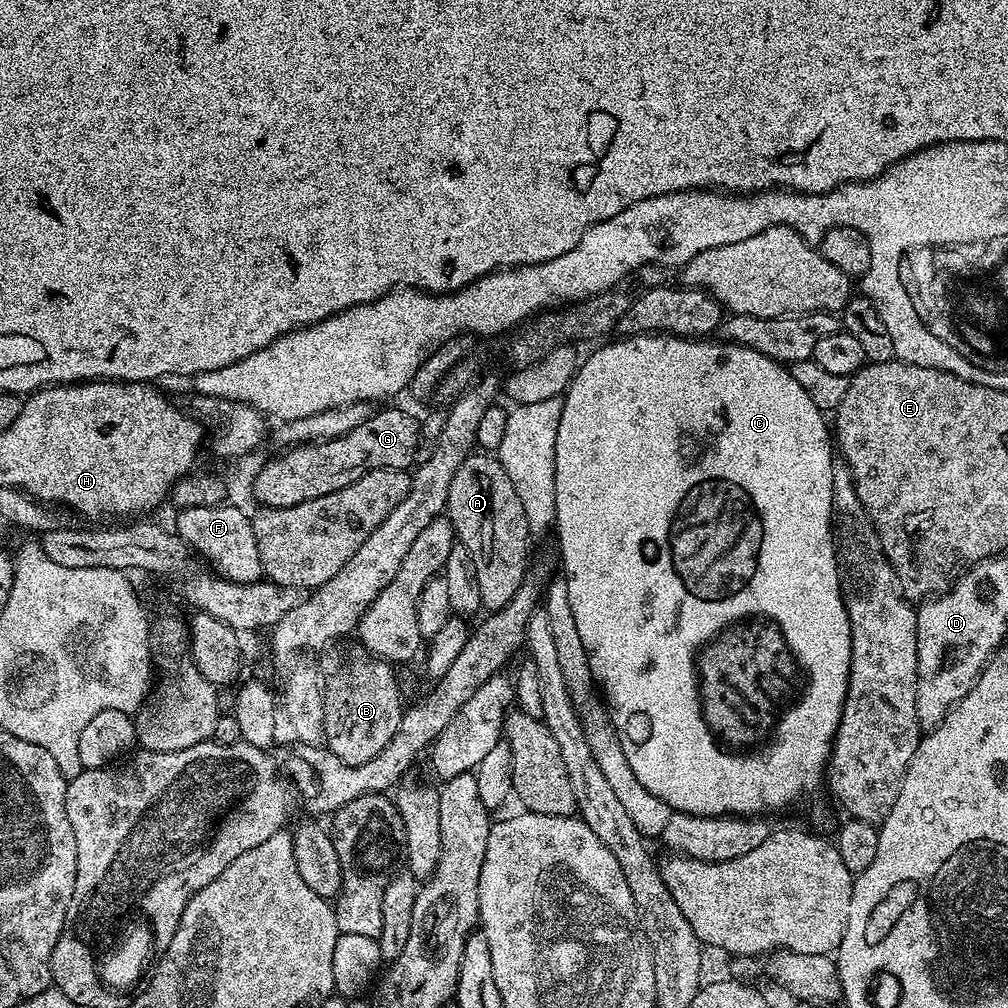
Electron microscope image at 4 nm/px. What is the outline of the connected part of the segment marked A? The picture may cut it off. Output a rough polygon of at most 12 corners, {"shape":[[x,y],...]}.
{"shape":[[495,455],[450,482],[446,518],[473,556],[483,607],[505,608],[530,533]]}

